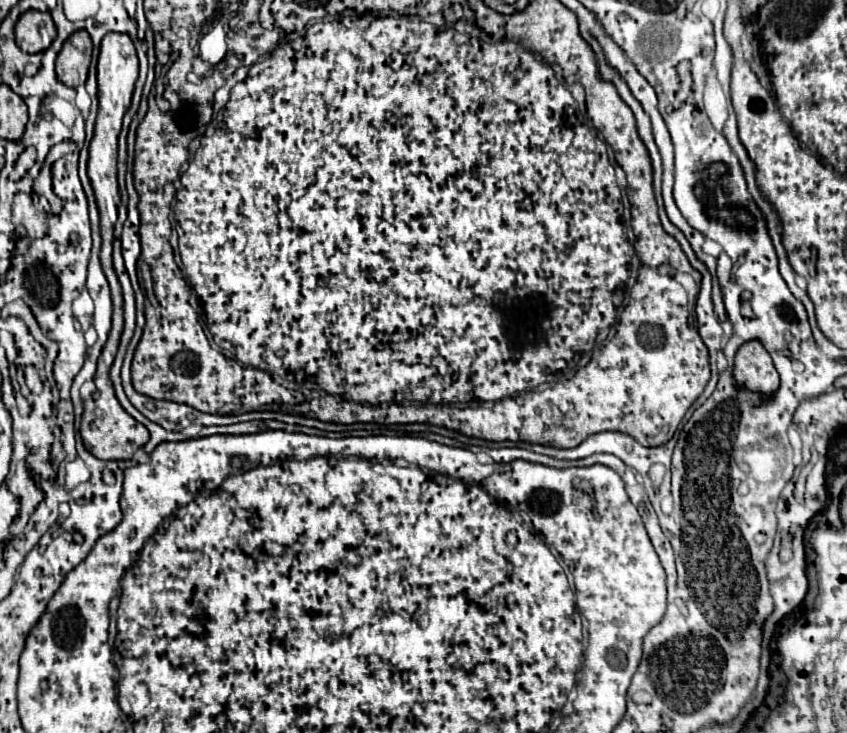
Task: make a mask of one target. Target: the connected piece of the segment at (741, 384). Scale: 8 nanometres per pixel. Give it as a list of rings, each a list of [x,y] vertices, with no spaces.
[[[746,342],[740,346],[734,358],[734,384],[740,390],[750,390],[760,394],[764,400],[770,398],[778,386],[780,378],[772,364],[770,354],[760,342]]]

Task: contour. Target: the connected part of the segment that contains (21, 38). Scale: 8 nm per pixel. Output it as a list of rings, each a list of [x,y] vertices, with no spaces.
[[[30,10],[16,22],[16,44],[28,54],[44,52],[56,38],[56,26],[50,12]]]

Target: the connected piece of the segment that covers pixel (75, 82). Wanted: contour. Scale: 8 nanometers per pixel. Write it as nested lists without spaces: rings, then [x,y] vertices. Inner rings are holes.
[[[82,30],[82,32],[72,34],[64,42],[64,46],[56,58],[58,80],[70,88],[84,86],[86,78],[88,78],[90,58],[92,58],[92,40],[90,40],[88,32]]]

